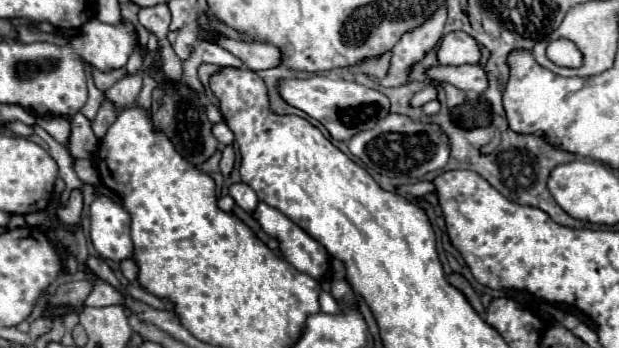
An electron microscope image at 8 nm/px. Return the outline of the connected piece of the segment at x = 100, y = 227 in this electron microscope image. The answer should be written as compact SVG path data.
M101 195L91 205L91 241L103 259L115 263L133 255L133 243L129 237L129 215L127 211Z

